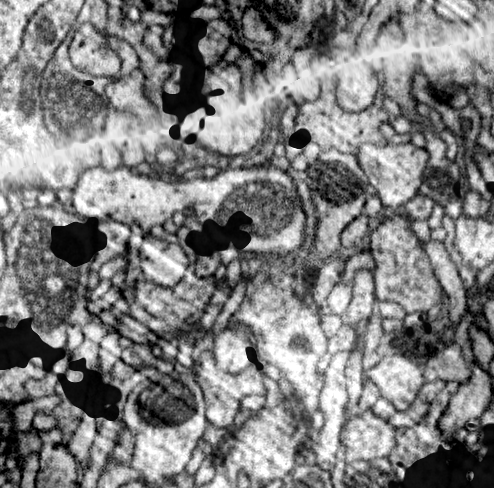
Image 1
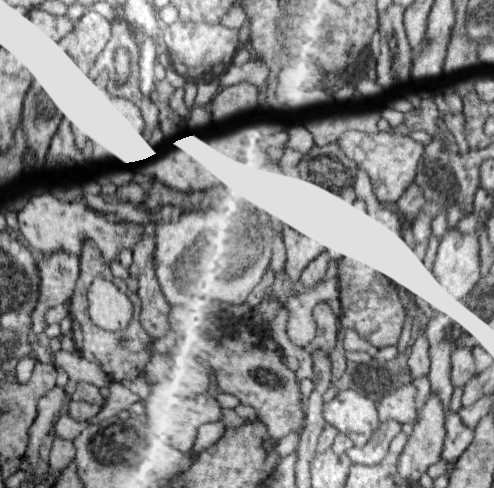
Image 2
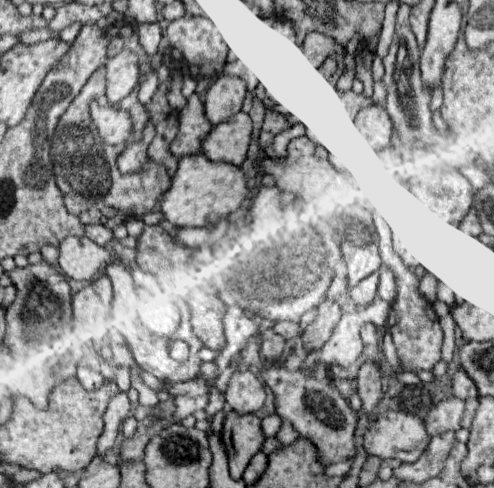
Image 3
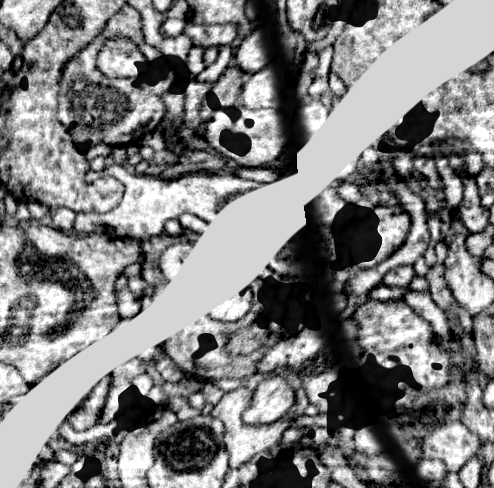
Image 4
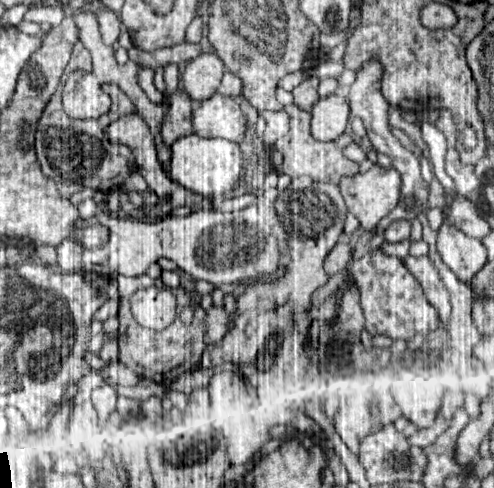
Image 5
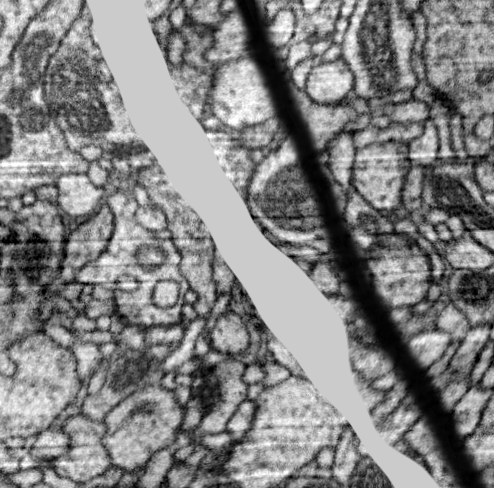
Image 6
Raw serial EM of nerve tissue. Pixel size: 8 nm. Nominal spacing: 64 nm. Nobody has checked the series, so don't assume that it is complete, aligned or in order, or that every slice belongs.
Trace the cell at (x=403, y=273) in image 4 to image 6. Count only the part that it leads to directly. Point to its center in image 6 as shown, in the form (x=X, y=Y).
(x=413, y=188)

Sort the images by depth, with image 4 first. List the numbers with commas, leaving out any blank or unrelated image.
4, 5, 1, 2, 3, 6

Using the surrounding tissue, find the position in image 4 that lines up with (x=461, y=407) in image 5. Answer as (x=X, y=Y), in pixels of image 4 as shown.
(x=434, y=470)

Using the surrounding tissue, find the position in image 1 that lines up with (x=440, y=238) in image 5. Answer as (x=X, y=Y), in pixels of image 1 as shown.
(x=460, y=220)

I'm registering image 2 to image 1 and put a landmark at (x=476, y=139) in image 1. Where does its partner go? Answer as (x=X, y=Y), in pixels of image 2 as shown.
(x=470, y=136)

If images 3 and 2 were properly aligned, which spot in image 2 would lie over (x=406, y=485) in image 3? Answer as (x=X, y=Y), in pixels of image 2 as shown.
(x=353, y=466)

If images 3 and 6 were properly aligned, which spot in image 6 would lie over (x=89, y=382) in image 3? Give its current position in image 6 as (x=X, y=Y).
(x=62, y=340)

